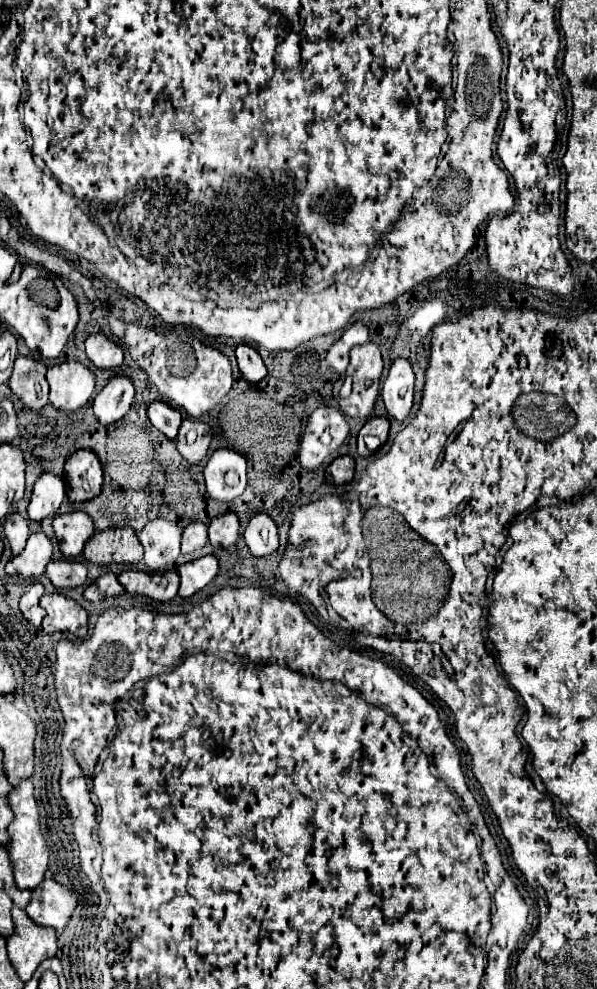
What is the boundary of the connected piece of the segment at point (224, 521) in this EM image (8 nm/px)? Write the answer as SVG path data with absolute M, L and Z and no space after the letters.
M233 511L215 517L209 523L209 543L215 549L229 549L235 545L239 535L239 519Z

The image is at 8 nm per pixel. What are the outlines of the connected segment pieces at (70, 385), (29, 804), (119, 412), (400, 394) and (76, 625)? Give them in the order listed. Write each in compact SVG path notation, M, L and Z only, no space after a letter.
M79 361L49 365L47 381L51 387L49 401L63 411L85 407L95 389L95 373Z
M25 779L19 783L19 787L15 787L9 793L9 805L15 813L13 821L9 823L9 833L11 833L11 843L7 845L9 853L11 853L11 861L13 861L13 873L15 873L15 881L19 889L29 889L33 891L43 879L45 879L45 871L49 867L49 847L47 841L43 839L41 833L41 825L39 825L39 809L35 803L35 793L31 787L31 781Z
M115 375L95 397L93 413L103 425L115 423L131 409L133 395L135 395L133 381L125 375Z
M403 357L395 359L393 365L389 367L389 375L381 389L383 403L393 419L397 421L407 419L413 407L413 385L415 385L415 375L411 363Z
M61 593L43 595L41 607L45 607L47 615L43 619L45 633L73 633L75 637L87 635L87 611L75 603L71 597Z

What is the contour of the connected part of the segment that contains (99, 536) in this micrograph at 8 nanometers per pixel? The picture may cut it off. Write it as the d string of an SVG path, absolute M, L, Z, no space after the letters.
M111 527L105 531L95 531L95 535L85 543L83 555L87 561L97 565L135 565L143 559L143 547L131 527Z

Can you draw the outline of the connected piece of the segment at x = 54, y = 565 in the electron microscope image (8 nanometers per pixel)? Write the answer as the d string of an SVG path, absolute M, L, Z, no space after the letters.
M51 561L47 565L47 577L59 591L69 591L87 581L87 569L79 561Z

